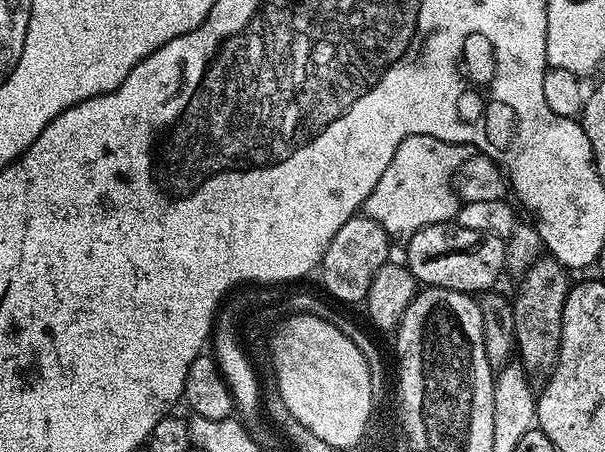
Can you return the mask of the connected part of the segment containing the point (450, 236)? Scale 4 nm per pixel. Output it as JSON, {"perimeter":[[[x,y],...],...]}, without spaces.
{"perimeter":[[[454,222],[424,226],[413,232],[405,241],[405,244],[406,257],[404,257],[404,263],[406,267],[410,269],[410,273],[413,274],[419,285],[432,288],[447,288],[457,292],[480,294],[496,286],[495,282],[507,263],[506,244],[503,239],[481,233],[480,230],[464,230]]]}

